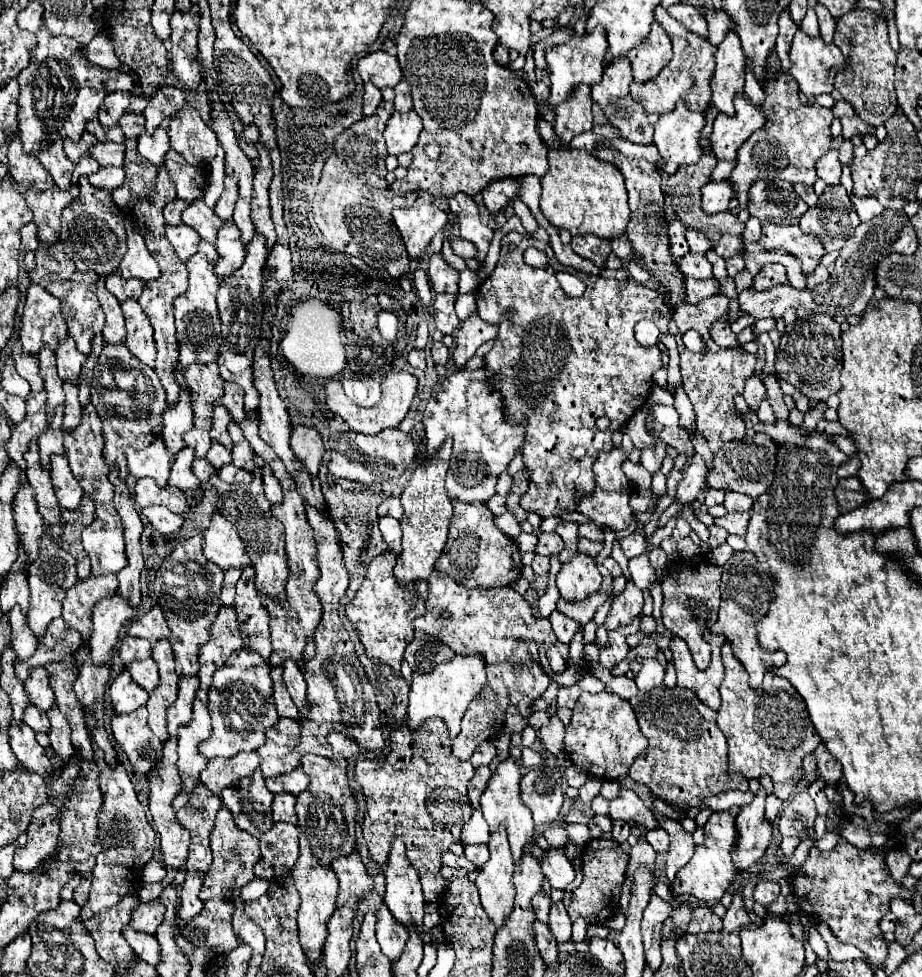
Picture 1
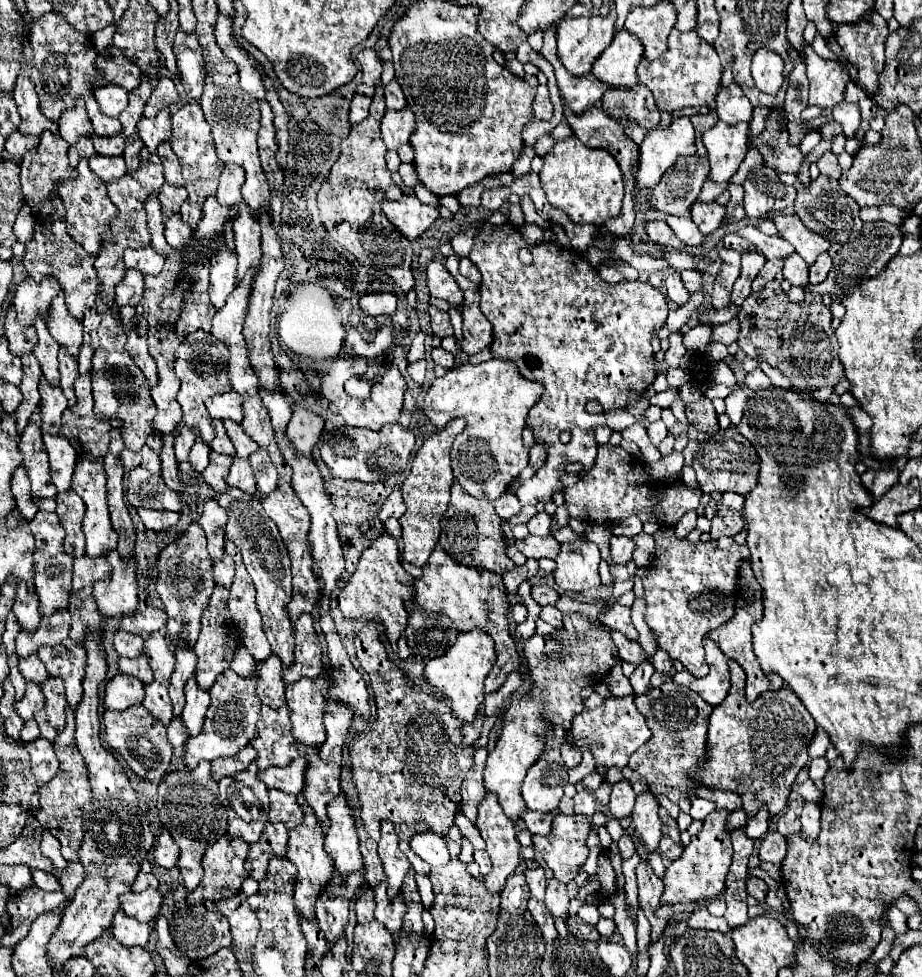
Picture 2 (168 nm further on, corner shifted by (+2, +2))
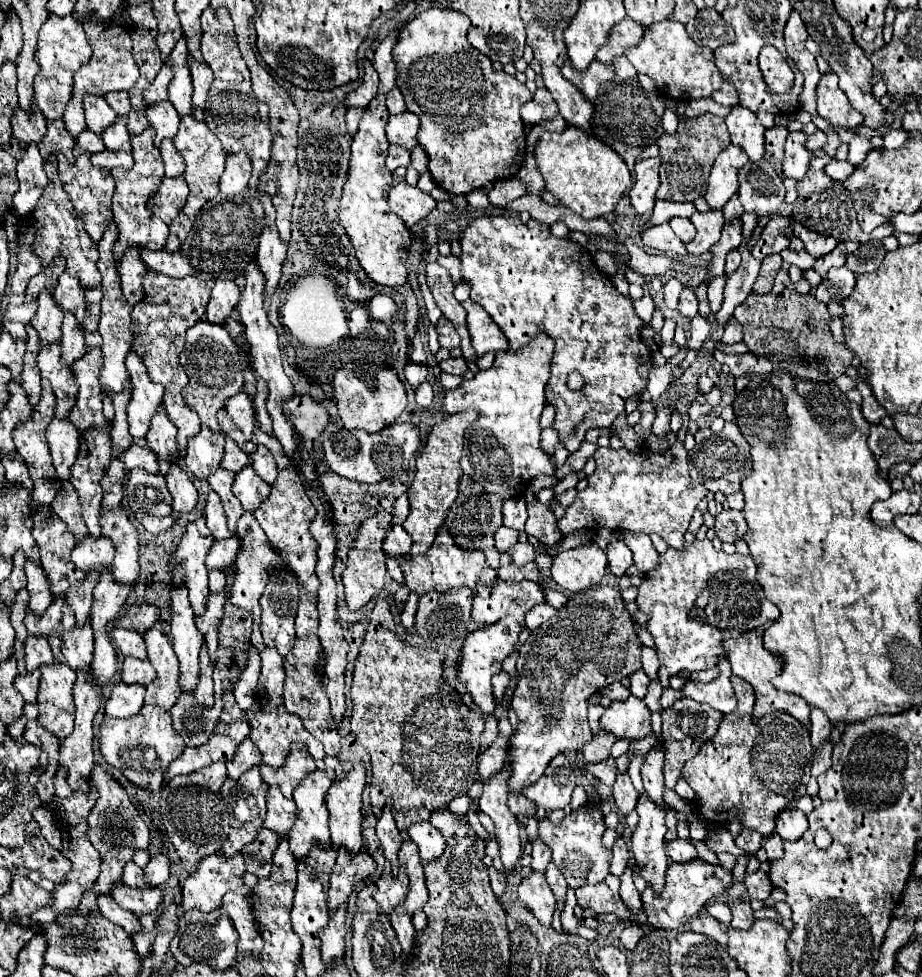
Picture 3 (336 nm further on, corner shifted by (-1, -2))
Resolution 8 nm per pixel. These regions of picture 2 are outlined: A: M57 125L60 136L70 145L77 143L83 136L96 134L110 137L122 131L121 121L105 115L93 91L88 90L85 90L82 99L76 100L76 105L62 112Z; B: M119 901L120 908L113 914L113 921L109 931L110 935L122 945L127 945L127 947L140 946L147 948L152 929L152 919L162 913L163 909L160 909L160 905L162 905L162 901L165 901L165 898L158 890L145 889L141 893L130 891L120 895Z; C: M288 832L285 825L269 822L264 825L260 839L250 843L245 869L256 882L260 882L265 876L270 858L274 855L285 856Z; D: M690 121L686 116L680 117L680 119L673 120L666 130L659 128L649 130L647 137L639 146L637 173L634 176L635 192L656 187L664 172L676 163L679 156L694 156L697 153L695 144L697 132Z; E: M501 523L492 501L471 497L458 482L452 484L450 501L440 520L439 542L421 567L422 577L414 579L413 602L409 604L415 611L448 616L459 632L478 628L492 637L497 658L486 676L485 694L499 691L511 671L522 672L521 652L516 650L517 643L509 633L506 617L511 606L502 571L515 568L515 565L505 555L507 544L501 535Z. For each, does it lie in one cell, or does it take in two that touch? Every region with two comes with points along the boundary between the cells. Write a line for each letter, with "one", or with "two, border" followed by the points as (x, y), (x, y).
A: two, border (83, 99), (87, 116), (93, 133)
B: two, border (120, 908), (129, 916), (150, 924)
C: one
D: one
E: two, border (440, 542), (440, 545), (456, 561), (471, 566), (479, 566), (501, 574)

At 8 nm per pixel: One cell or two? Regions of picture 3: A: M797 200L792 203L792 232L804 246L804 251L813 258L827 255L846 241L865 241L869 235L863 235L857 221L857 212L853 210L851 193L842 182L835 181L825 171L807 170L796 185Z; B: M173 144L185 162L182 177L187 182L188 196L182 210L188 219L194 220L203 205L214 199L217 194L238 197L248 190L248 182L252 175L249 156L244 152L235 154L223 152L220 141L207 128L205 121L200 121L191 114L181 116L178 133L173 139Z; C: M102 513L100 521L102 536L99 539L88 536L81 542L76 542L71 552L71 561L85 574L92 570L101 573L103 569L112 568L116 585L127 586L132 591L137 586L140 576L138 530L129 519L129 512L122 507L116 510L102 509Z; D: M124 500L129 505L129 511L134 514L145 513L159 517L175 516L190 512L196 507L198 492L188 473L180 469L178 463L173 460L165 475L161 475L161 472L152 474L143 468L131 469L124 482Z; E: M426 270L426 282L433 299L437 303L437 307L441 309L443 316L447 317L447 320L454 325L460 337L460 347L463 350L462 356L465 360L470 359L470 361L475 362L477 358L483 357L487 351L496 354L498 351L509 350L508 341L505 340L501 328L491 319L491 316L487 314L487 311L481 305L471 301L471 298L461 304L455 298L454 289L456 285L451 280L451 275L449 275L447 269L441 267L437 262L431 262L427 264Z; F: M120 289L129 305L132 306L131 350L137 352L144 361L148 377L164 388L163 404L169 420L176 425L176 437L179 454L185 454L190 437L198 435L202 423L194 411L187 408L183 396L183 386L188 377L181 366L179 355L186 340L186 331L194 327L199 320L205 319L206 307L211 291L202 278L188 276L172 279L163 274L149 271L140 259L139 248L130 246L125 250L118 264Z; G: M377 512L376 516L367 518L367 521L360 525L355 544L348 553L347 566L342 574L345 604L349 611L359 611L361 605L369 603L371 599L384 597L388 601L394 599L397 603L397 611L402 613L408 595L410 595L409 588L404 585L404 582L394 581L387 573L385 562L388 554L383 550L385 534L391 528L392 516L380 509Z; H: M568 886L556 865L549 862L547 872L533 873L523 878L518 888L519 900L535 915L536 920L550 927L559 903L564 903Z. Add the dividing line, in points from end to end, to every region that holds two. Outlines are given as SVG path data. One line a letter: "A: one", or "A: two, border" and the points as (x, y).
A: two, border (792, 222), (796, 221), (810, 230), (833, 236), (840, 243)
B: two, border (226, 154), (223, 170), (217, 184), (220, 193)
C: two, border (102, 536), (105, 536), (110, 541), (114, 549), (114, 556), (111, 561), (112, 567)
D: two, border (164, 475), (166, 488), (171, 497), (171, 507), (175, 514)
E: two, border (462, 304), (466, 313), (466, 328), (470, 338), (470, 345), (476, 358)
F: two, border (148, 270), (142, 279), (143, 297), (137, 304), (132, 306)
G: one
H: two, border (544, 873), (545, 880), (557, 902)

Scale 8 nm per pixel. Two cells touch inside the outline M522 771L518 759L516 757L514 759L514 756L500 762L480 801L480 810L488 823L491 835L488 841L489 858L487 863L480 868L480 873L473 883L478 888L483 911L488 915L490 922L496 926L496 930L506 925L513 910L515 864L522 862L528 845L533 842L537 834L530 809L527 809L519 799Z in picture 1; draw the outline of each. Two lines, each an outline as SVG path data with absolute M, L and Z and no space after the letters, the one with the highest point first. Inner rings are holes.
M514 756L506 758L504 762L500 762L497 766L497 771L490 778L490 782L486 790L484 790L480 801L480 810L482 810L482 816L488 823L489 831L495 832L501 829L506 831L515 864L522 862L528 845L533 842L533 838L537 834L530 809L527 809L519 799L522 771L523 769L518 759L516 757L514 759Z
M501 829L491 832L488 850L489 858L487 863L480 868L480 873L478 873L478 877L476 877L476 881L473 883L478 888L483 911L488 915L490 922L496 926L496 930L499 930L506 925L510 913L512 913L515 897L515 887L513 885L515 863L505 830Z

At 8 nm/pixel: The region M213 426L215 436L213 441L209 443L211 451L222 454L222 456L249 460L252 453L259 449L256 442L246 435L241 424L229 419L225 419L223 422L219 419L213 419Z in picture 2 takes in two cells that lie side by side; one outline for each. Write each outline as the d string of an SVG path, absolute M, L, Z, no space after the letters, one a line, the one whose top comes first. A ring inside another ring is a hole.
M213 419L213 426L215 430L215 436L213 441L209 443L211 451L222 454L222 456L229 456L235 458L236 448L234 448L233 441L230 436L226 434L226 428L223 422L219 419Z
M225 419L223 425L226 428L226 434L230 436L234 448L236 448L235 457L249 460L252 453L255 453L259 449L259 446L250 436L246 435L241 424Z

